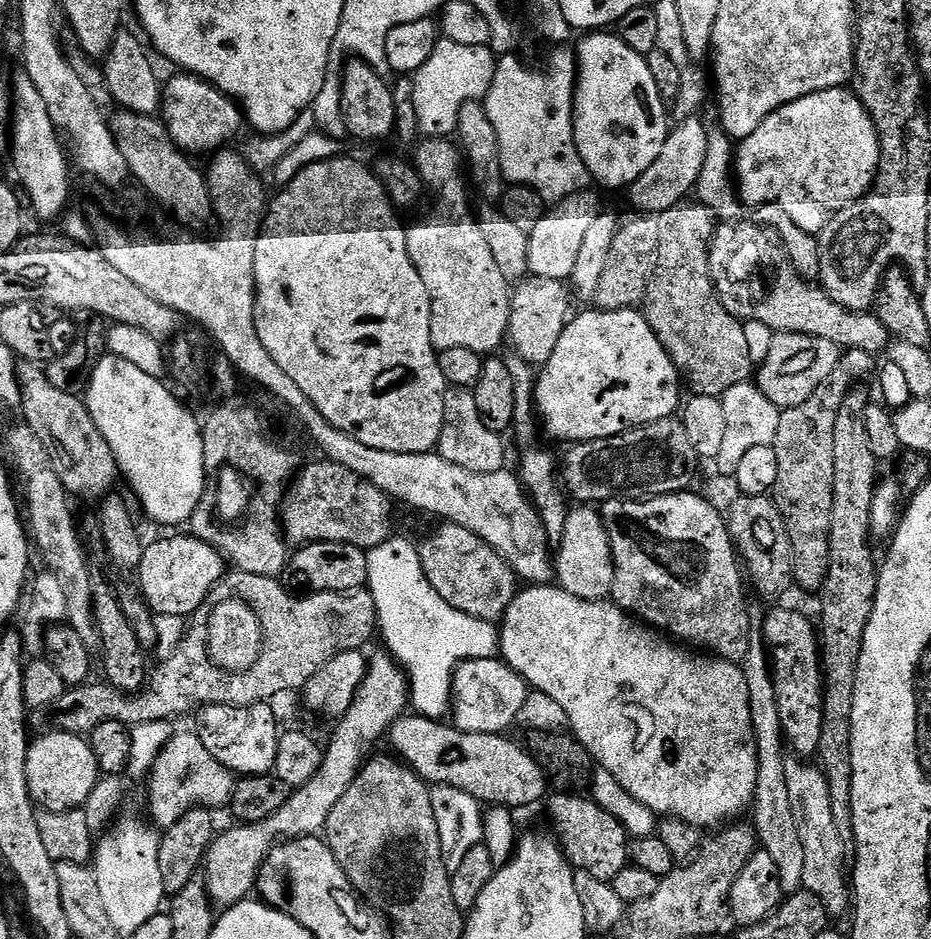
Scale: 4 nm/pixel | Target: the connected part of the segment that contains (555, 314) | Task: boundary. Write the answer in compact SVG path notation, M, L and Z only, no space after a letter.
M524 278L515 285L511 293L511 312L508 319L507 339L512 340L516 352L528 364L542 366L554 354L554 346L558 346L558 338L562 338L570 311L565 285L558 280L542 280Z

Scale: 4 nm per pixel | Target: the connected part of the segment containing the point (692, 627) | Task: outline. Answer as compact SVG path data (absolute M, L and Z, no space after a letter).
M685 490L674 492L671 496L605 500L599 505L599 516L612 545L615 568L610 596L617 608L624 609L661 633L677 641L685 640L680 641L685 645L697 644L700 647L697 649L707 650L721 660L740 662L748 653L750 633L748 616L744 613L744 588L740 585L742 568L738 563L738 553L721 509L719 512L710 501L694 493Z

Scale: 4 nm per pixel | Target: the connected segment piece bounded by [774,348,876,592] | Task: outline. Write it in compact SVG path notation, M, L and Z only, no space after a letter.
M853 348L843 351L838 365L802 402L802 406L785 408L780 413L775 450L778 478L774 489L776 511L780 513L783 531L792 546L792 574L797 585L812 592L823 589L828 574L828 531L831 522L834 490L834 428L839 407L860 379L875 369L875 357Z

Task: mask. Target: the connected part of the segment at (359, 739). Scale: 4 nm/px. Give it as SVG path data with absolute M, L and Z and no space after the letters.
M380 650L376 657L371 657L368 660L368 672L362 678L362 684L358 686L358 690L354 694L354 700L350 702L350 710L346 710L346 714L339 717L337 724L340 725L337 726L328 748L326 744L323 749L320 769L314 774L314 778L310 778L310 782L295 789L286 804L272 816L266 817L264 821L258 821L256 824L241 823L236 826L238 828L232 828L229 832L222 833L221 836L219 833L213 839L202 865L202 887L213 905L231 906L245 899L256 887L256 872L260 868L260 863L264 861L268 851L277 842L323 833L326 822L330 818L330 810L334 810L334 806L338 806L338 798L342 798L342 794L346 794L346 790L354 782L362 765L369 759L370 753L373 751L371 748L383 734L385 737L385 734L401 716L405 715L409 704L408 678L405 676L403 668L392 659L387 651Z

